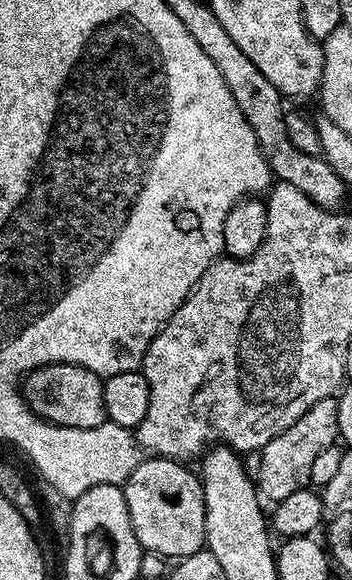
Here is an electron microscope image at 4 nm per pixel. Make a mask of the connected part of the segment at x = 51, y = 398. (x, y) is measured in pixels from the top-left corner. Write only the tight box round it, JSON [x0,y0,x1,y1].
[21,363,107,431]

